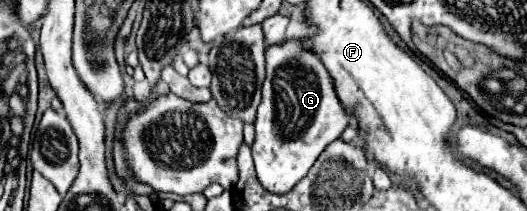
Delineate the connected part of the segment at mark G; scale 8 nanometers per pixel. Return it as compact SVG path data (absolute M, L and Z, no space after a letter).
M286 41L278 43L266 49L266 81L262 87L262 103L258 107L256 115L256 139L252 145L252 157L256 163L256 175L262 187L274 195L288 193L314 165L318 155L324 151L324 147L332 141L336 141L342 131L346 129L350 117L344 113L334 89L332 81L328 81L328 71L300 41Z

